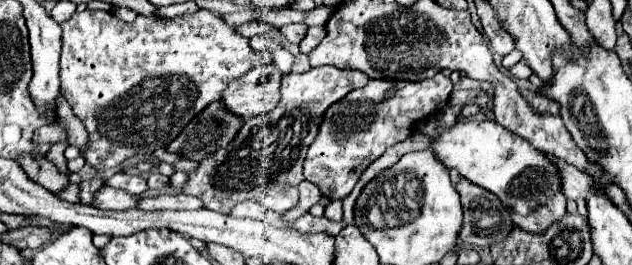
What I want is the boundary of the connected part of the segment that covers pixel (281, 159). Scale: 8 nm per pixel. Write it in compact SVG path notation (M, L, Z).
M322 65L322 67L312 67L306 73L290 73L282 77L282 99L280 103L266 115L262 117L254 117L254 119L246 119L244 127L240 129L240 133L236 135L236 139L224 147L218 149L214 155L210 155L210 159L204 159L198 167L198 171L194 175L190 175L186 187L182 191L174 191L172 187L164 187L162 191L146 191L146 195L160 195L160 193L186 193L186 195L194 195L198 199L202 199L202 203L218 213L230 213L230 209L248 199L248 193L258 185L268 185L268 183L290 183L290 185L298 185L304 177L302 177L302 163L306 157L306 149L308 145L314 141L314 135L318 131L318 123L326 111L326 107L330 107L330 103L342 99L348 91L364 87L368 83L368 75L362 71L354 71L354 69L338 69L334 65Z

